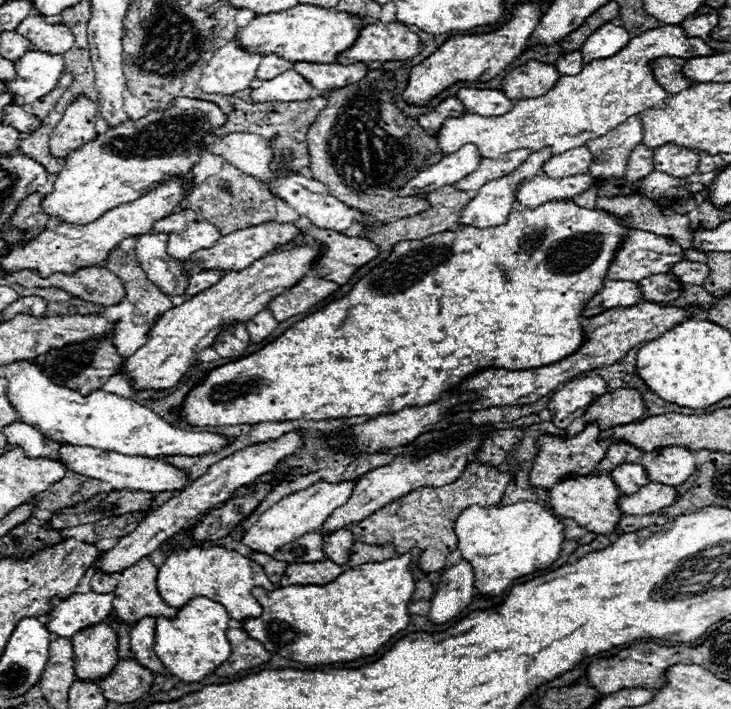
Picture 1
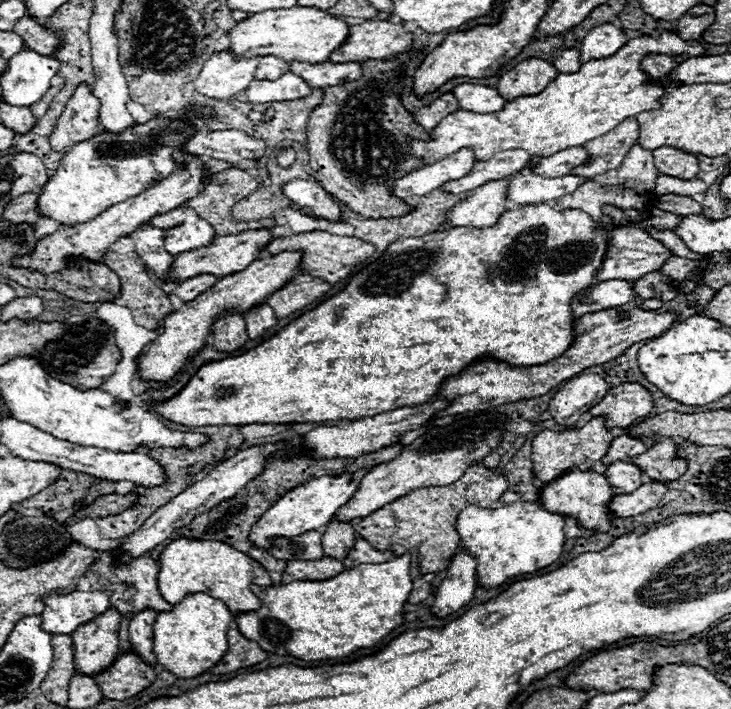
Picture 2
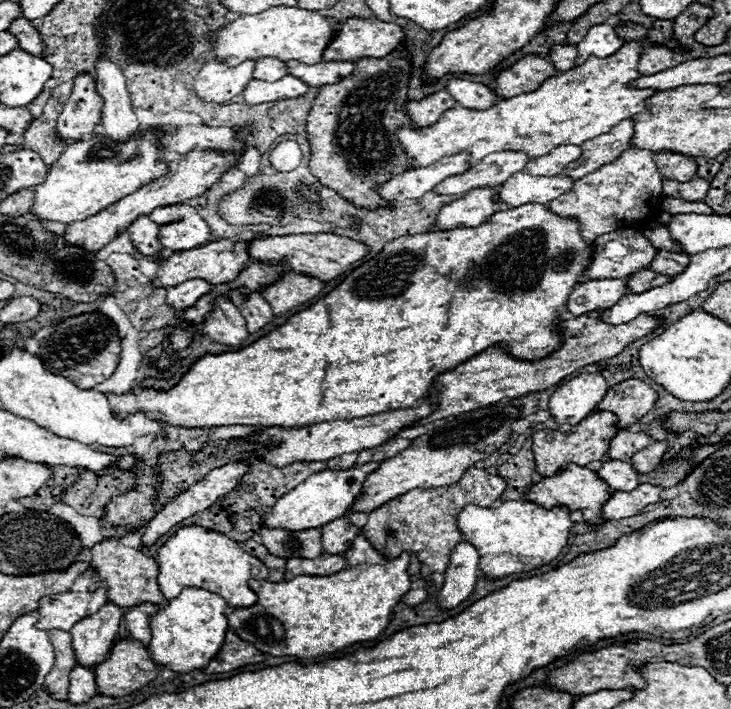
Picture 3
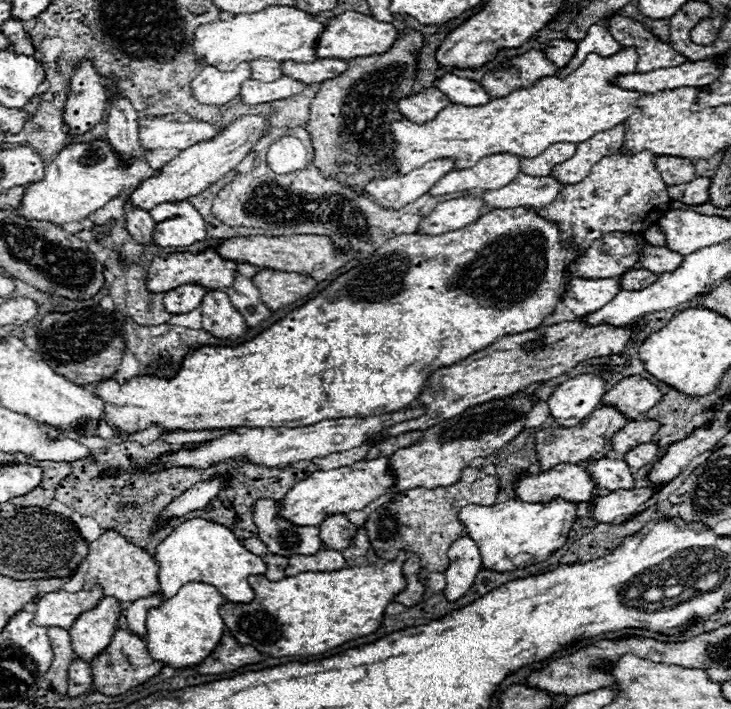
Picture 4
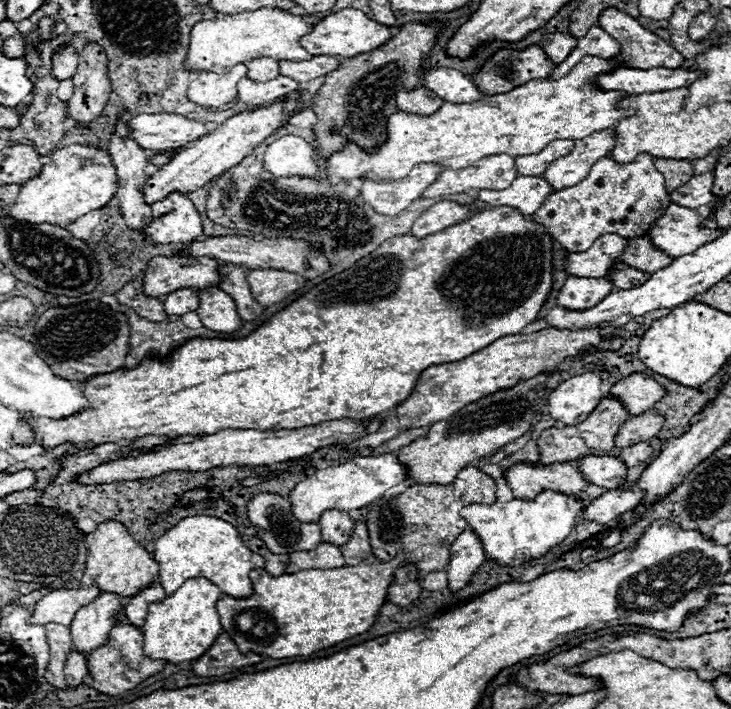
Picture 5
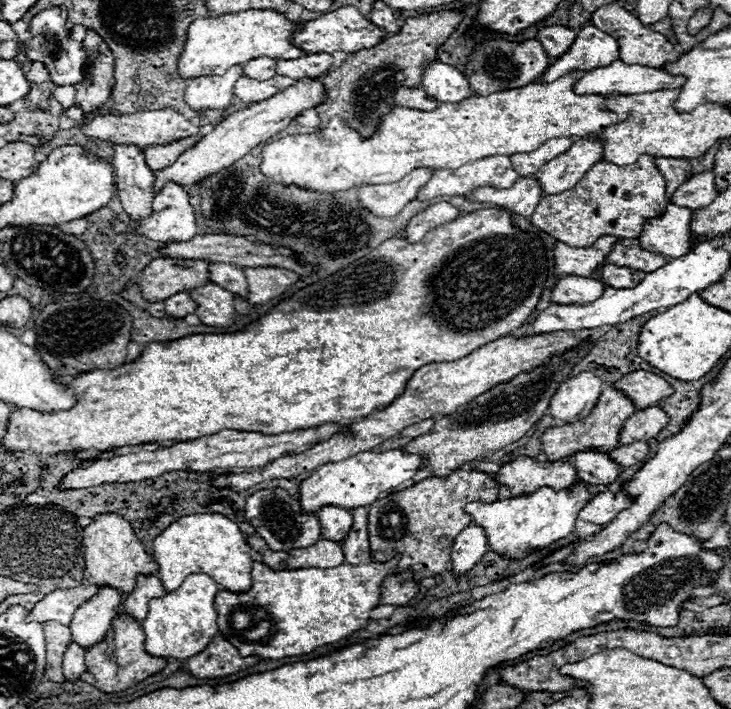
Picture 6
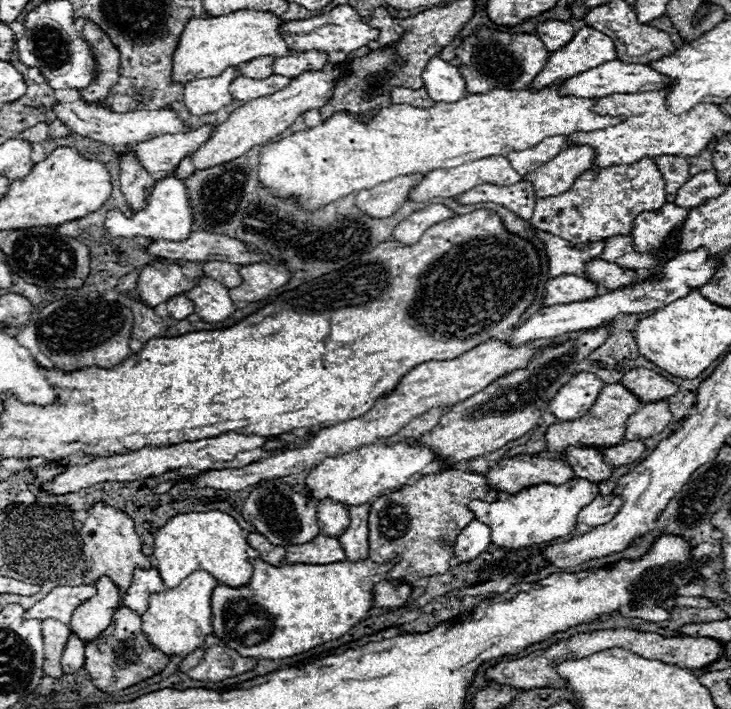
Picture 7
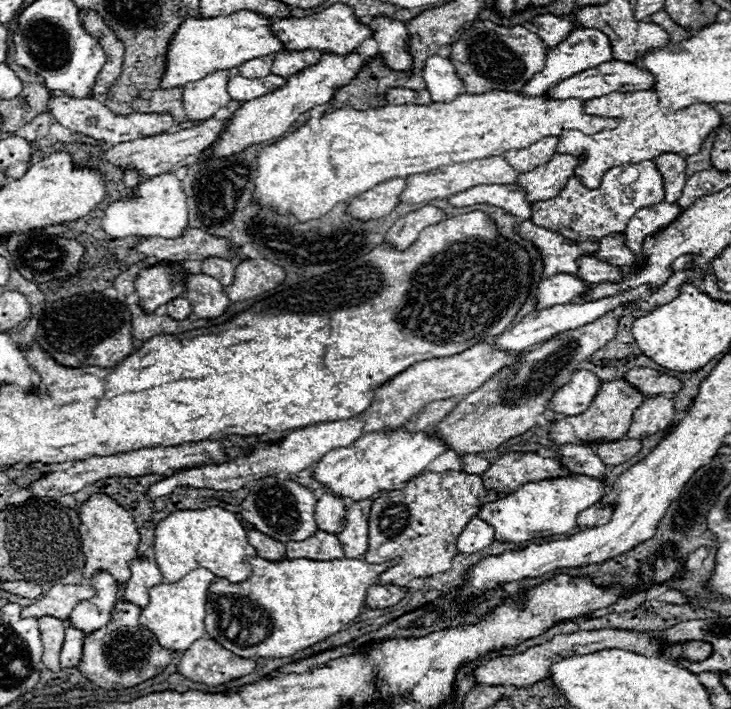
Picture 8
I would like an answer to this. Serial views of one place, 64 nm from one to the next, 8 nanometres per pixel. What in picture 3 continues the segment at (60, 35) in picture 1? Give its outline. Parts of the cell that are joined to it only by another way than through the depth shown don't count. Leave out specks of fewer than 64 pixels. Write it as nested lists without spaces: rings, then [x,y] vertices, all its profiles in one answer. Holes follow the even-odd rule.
[[[24,18],[16,20],[16,24],[12,24],[12,28],[8,28],[16,38],[18,38],[18,44],[20,44],[20,50],[28,50],[32,54],[42,54],[44,52],[44,42],[38,34],[38,30]]]

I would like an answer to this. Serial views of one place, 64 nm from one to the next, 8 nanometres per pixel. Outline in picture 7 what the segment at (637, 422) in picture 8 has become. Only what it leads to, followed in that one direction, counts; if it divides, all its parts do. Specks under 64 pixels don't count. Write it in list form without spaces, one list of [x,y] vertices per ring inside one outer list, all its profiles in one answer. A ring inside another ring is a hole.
[[[664,400],[644,404],[642,410],[628,418],[624,440],[646,440],[654,434],[660,434],[670,420],[672,414]]]

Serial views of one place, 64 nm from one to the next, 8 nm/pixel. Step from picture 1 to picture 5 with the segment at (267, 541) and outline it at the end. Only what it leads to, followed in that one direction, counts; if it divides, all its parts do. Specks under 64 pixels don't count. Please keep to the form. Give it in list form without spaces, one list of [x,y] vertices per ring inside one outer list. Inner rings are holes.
[[[382,454],[382,456],[366,456],[366,458],[354,458],[348,464],[332,466],[324,470],[316,470],[312,476],[302,480],[294,486],[294,490],[288,494],[292,504],[292,516],[300,522],[318,522],[322,512],[326,510],[358,510],[380,498],[388,488],[404,482],[404,466],[398,464],[398,458],[394,454]]]

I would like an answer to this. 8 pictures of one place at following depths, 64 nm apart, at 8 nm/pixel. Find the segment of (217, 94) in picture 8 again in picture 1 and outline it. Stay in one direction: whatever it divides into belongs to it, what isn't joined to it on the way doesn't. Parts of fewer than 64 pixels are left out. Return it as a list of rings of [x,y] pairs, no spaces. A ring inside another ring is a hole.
[[[230,40],[226,46],[214,52],[212,60],[202,72],[200,88],[204,92],[226,96],[244,90],[254,80],[260,60],[262,54],[250,54],[238,44],[238,40]]]

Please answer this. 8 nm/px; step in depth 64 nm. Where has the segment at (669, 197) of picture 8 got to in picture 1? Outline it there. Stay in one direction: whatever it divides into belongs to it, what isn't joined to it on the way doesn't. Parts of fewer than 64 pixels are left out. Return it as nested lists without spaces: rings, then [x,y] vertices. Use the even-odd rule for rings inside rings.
[[[676,144],[654,148],[654,170],[674,178],[686,178],[698,172],[698,152]]]

